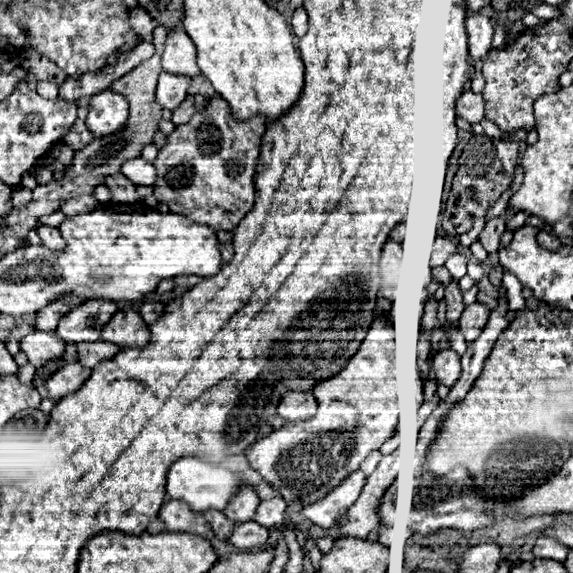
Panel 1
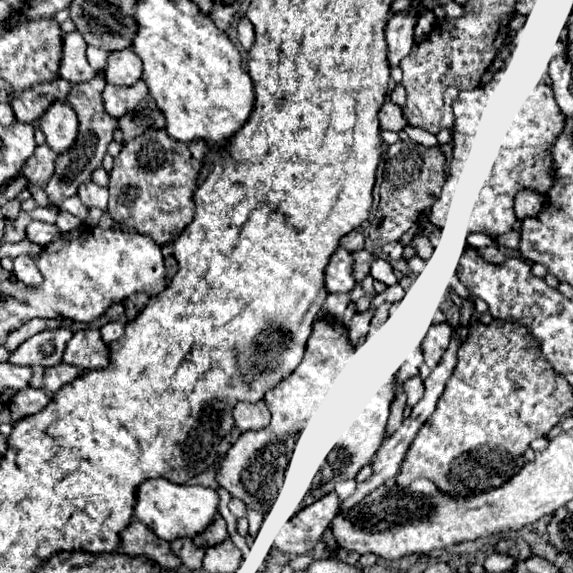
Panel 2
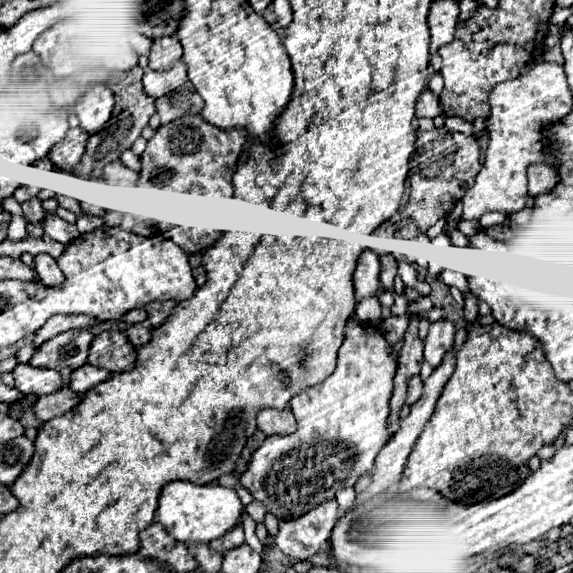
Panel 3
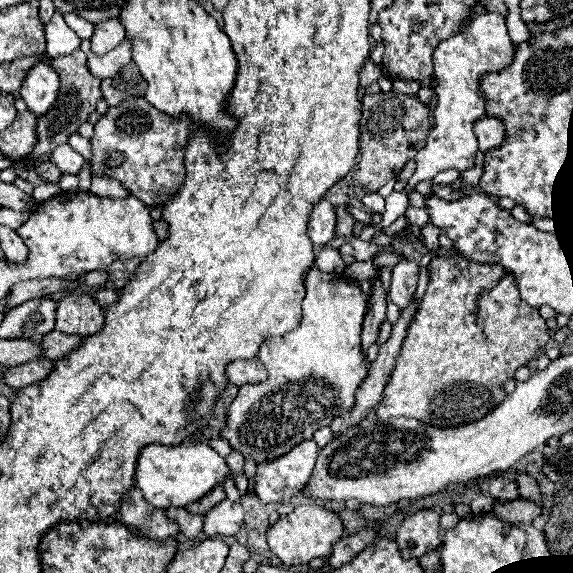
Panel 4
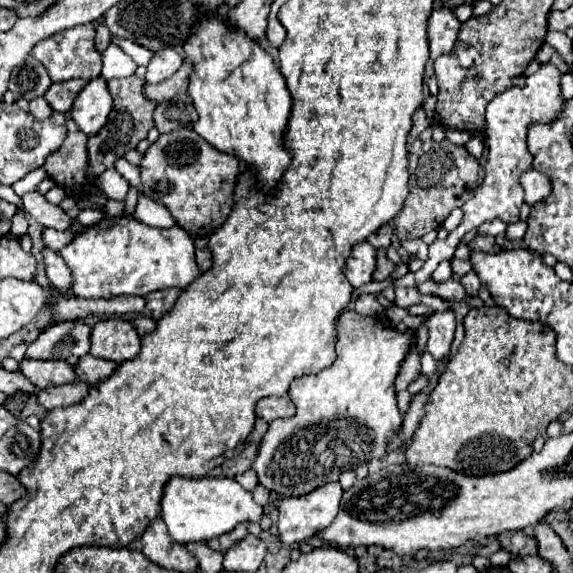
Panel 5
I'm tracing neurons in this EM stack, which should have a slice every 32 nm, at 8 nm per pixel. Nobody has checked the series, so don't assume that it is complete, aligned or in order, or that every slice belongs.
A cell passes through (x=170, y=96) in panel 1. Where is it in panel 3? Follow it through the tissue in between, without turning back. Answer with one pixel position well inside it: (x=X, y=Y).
(x=157, y=85)

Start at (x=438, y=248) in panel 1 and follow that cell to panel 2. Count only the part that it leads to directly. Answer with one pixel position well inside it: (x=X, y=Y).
(x=362, y=260)

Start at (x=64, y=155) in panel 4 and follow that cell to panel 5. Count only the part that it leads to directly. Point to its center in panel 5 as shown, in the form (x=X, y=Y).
(x=112, y=184)

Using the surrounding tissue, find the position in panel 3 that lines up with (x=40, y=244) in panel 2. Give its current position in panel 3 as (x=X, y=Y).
(x=60, y=242)

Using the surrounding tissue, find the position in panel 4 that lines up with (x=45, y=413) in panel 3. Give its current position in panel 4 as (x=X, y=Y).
(x=16, y=383)

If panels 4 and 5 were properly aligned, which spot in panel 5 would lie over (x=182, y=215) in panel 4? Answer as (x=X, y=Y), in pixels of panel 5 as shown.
(x=225, y=249)

